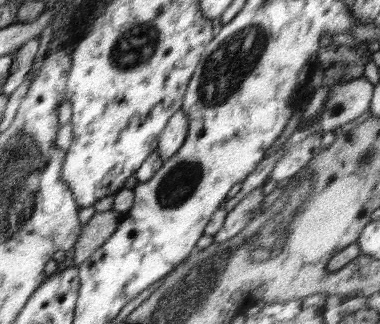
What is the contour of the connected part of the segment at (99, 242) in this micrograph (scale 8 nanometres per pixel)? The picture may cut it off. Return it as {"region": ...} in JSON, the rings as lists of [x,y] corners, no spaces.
{"region":[[[115,209],[105,213],[95,213],[83,227],[79,243],[75,242],[75,265],[81,265],[95,250],[99,249],[117,230],[124,214]]]}

